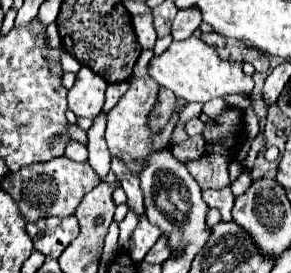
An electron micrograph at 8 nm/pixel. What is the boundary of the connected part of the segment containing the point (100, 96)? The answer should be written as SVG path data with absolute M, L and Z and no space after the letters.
M81 68L77 72L77 80L67 94L69 110L77 118L95 118L101 112L101 104L105 102L107 82L97 76L91 68Z

